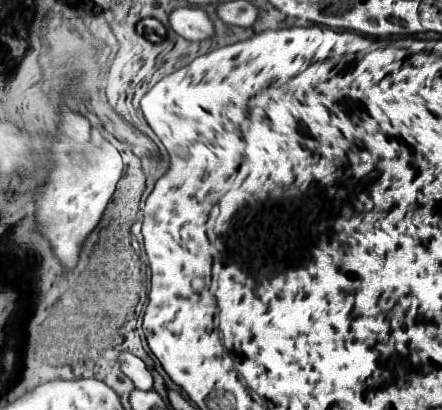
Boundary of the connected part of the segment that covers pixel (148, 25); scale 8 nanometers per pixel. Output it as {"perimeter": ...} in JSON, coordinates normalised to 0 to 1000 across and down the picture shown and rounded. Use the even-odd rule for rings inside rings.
{"perimeter":[[[330,44],[330,49],[321,49],[317,59],[312,59],[312,78],[321,83],[321,78],[348,78],[348,83],[357,83],[357,88],[367,88],[367,93],[376,93],[376,68],[357,54],[357,49],[344,49],[344,44]]]}

